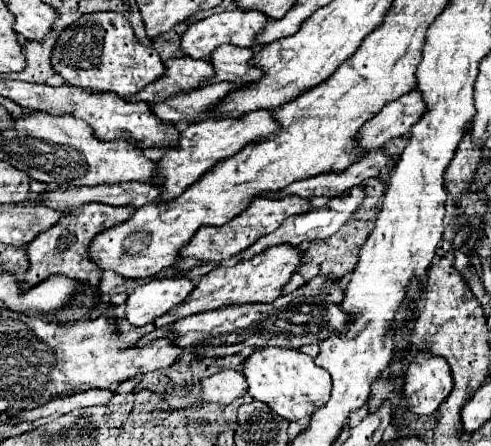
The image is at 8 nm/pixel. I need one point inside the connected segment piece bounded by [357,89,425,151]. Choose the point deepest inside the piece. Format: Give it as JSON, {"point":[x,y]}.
{"point":[394,120]}

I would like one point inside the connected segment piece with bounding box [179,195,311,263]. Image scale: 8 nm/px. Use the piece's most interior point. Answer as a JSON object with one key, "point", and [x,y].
{"point":[216,244]}

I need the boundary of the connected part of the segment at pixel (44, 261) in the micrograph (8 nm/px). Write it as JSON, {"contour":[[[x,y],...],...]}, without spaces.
{"contour":[[[85,203],[77,209],[69,209],[67,213],[61,215],[61,219],[49,227],[47,231],[39,233],[29,245],[27,245],[27,255],[29,255],[29,271],[25,273],[25,285],[23,289],[29,289],[33,285],[37,285],[41,279],[59,273],[59,275],[67,275],[73,277],[77,281],[89,281],[89,285],[93,289],[97,289],[99,277],[101,277],[101,269],[93,267],[93,261],[89,259],[89,255],[85,255],[85,247],[89,247],[93,235],[129,219],[133,215],[133,207],[123,205],[123,207],[115,207],[115,205],[103,205],[103,203]]]}

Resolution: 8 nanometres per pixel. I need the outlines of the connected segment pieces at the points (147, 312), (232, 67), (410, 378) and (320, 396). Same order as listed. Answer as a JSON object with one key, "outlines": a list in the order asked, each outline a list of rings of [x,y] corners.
{"outlines":[[[[187,277],[151,279],[127,297],[125,319],[135,327],[147,325],[179,305],[193,291],[193,287],[193,281]]],[[[221,45],[211,55],[211,63],[215,67],[215,77],[209,79],[209,83],[219,81],[231,81],[231,83],[249,83],[259,81],[263,77],[263,71],[251,63],[253,49],[249,47],[233,47],[233,45]]],[[[419,351],[417,357],[409,363],[403,383],[409,411],[417,415],[435,413],[439,403],[451,393],[451,389],[453,377],[449,363],[443,357]]],[[[261,347],[243,361],[243,375],[249,383],[249,395],[267,403],[277,415],[301,425],[309,423],[309,415],[329,399],[329,373],[313,363],[313,357],[297,349]]]]}

